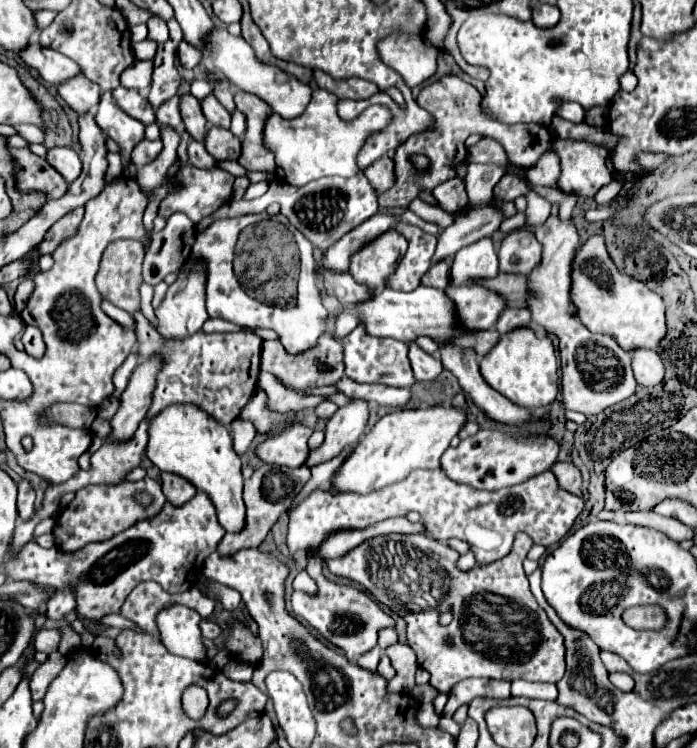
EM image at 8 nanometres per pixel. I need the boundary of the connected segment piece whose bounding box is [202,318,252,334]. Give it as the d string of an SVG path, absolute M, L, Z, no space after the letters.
M206 320L206 324L202 326L202 332L212 334L212 332L244 332L244 330L252 330L252 328L244 328L238 324L230 324L226 320Z

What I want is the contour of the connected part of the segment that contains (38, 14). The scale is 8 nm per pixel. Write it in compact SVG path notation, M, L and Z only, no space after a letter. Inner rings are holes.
M34 10L34 20L36 20L38 30L44 30L54 18L56 18L56 12L50 12L50 10Z

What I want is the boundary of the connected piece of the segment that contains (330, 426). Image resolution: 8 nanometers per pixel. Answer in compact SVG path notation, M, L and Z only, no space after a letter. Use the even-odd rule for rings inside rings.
M352 400L352 404L342 406L326 424L322 446L310 450L306 466L318 466L332 460L342 450L350 448L360 440L368 422L368 404L366 400Z

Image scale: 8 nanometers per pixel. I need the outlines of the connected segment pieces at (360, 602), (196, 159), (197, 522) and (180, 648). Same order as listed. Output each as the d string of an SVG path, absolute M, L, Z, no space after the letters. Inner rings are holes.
M320 556L310 558L306 572L316 580L318 596L294 592L292 594L292 614L298 620L302 620L306 626L320 632L330 644L340 648L350 662L354 662L358 656L362 656L364 652L376 646L380 628L394 628L394 620L386 612L380 610L380 606L374 602L374 598L368 592L362 592L354 586L342 586L342 584L334 584L326 580L322 576L322 566L324 566L324 560Z
M194 140L188 146L188 156L190 156L190 162L194 166L198 166L198 168L216 168L218 166L218 160L206 152L206 148L204 148L202 142Z
M198 492L184 506L176 508L166 502L156 518L138 522L108 542L84 546L76 554L64 554L56 546L46 550L30 542L16 558L8 558L4 570L12 580L30 580L58 590L72 590L76 612L90 620L100 620L106 614L118 614L132 588L144 580L158 582L170 594L196 586L204 560L216 550L224 534L226 530L218 524L212 500L204 492Z
M174 606L174 612L160 612L158 626L168 652L196 662L208 662L210 658L202 644L200 622L200 614L186 606Z

